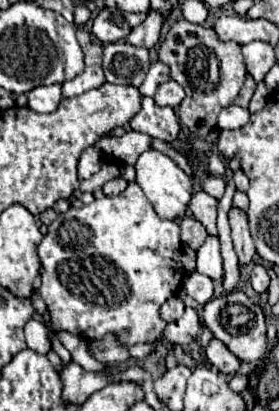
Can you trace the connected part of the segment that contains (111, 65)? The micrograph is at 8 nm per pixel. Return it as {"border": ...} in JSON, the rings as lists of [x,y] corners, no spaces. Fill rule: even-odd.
{"border":[[[125,40],[105,46],[103,70],[111,84],[133,84],[141,86],[149,72],[151,56],[147,48],[137,48]]]}

